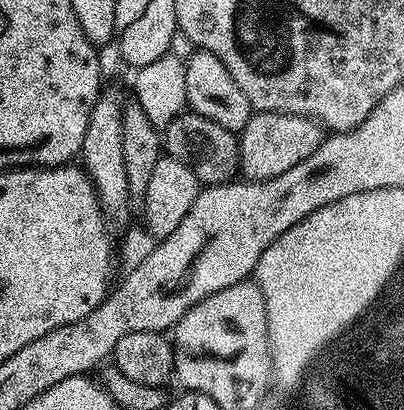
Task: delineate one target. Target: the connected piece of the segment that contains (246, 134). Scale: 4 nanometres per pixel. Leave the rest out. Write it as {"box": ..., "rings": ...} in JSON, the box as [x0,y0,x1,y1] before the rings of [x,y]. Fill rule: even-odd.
{"box":[238,112,325,180],"rings":[[[256,112],[238,134],[240,172],[250,180],[269,180],[278,174],[286,174],[286,170],[290,170],[290,166],[298,166],[302,158],[310,158],[325,138],[325,129],[308,116],[295,116],[289,112]]]}

